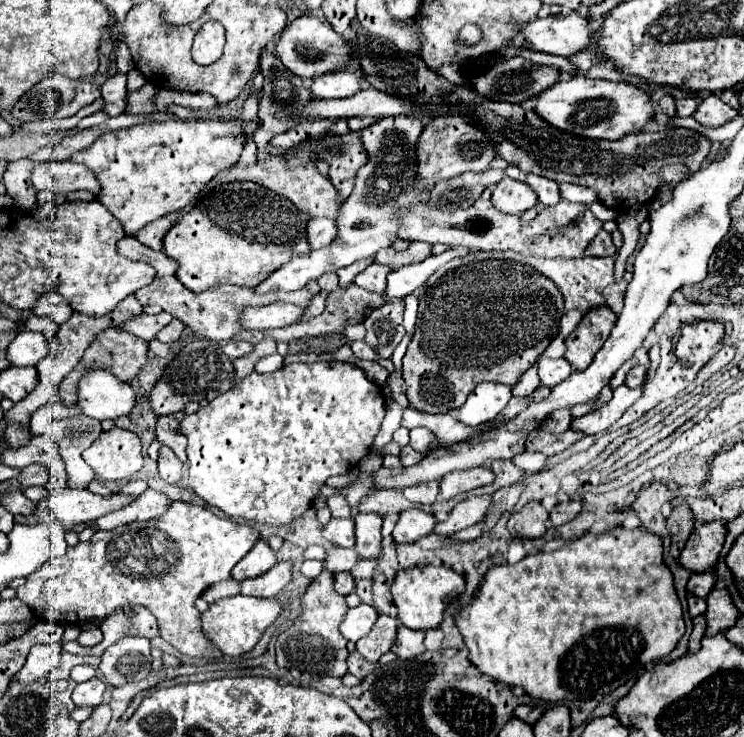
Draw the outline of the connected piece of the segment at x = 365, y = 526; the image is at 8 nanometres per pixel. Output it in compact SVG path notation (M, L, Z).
M358 513L356 523L356 553L360 559L378 559L382 541L382 517L376 513Z

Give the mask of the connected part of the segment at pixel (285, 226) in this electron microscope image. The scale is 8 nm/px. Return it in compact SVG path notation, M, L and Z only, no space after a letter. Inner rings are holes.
M232 181L202 193L196 205L166 231L162 251L176 261L178 281L192 291L220 283L256 287L292 255L310 253L306 223L308 217L290 199L254 181Z

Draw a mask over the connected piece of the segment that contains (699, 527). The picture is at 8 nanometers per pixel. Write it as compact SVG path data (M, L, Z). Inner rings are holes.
M712 521L712 523L696 523L690 539L686 541L678 563L688 569L690 573L704 573L710 571L722 551L726 537L726 523Z

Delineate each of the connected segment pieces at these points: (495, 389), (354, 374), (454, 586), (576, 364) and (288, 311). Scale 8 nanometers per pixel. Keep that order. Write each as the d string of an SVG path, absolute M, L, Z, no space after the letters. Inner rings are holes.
M482 383L470 393L462 409L454 411L454 417L466 425L482 425L496 419L500 411L508 405L510 397L510 385Z
M290 363L268 375L252 371L232 389L180 421L180 431L188 439L188 487L228 517L270 525L292 523L304 515L328 477L346 473L370 453L384 415L382 389L352 363Z
M424 565L424 567L412 567L412 569L400 569L396 573L396 579L392 583L392 597L394 605L398 609L398 619L408 629L436 629L442 623L444 609L464 593L464 577L458 575L452 569L446 569L444 565Z
M606 305L598 309L590 309L582 317L578 327L566 337L568 349L564 357L570 361L574 369L584 371L592 363L592 359L608 339L614 321L616 321L616 313Z
M270 303L264 307L248 307L240 313L240 323L246 331L254 329L274 329L274 327L286 327L296 323L302 317L302 307L292 305L292 303Z

